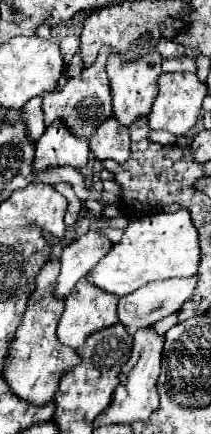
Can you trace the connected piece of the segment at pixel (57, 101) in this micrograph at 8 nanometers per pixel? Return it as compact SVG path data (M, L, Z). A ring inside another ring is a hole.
M103 46L97 60L89 68L85 68L81 72L81 76L69 80L63 90L57 90L57 92L43 96L41 108L43 108L45 126L51 126L51 122L61 120L67 126L67 130L71 130L71 134L75 134L77 138L91 138L95 134L95 130L99 128L99 124L113 116L109 78L105 74L105 62L107 62L109 54L111 54L111 48Z

